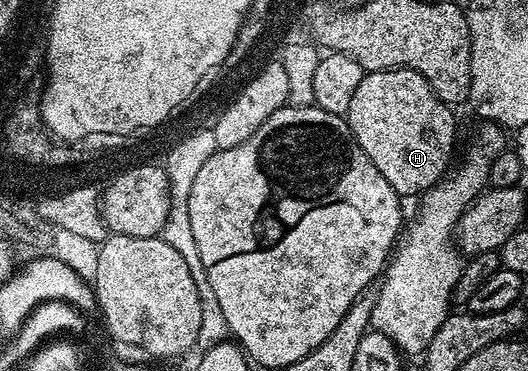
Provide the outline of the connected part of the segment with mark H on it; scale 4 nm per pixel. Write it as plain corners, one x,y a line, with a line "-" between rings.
391,67
389,71
370,71
362,77
346,118
362,153
374,161
378,173
390,181
401,197
408,197
419,196
445,178
456,147
452,111
432,92
425,75
413,67

